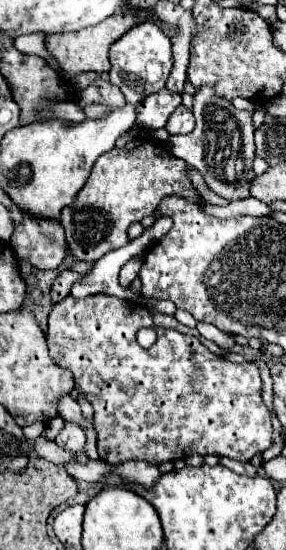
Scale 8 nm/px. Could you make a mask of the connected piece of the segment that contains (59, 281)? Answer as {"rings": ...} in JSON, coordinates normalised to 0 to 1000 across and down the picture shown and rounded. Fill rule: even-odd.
{"rings":[[[220,493],[199,507],[192,507],[192,515],[185,515],[185,522],[178,522],[178,547],[185,551],[206,551],[220,540],[234,540],[241,536],[241,529],[248,529],[248,518],[276,507],[283,500],[269,500],[262,493]]]}

